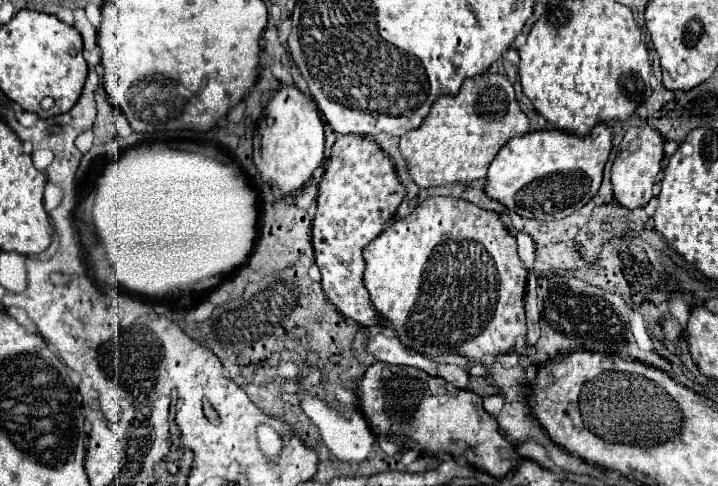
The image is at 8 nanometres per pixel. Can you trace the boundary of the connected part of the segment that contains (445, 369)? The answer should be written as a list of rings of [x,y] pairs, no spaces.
[[[437,363],[437,377],[443,377],[449,383],[453,383],[455,387],[463,387],[463,389],[465,389],[465,385],[469,381],[469,375],[465,373],[463,367],[447,365],[447,363]]]

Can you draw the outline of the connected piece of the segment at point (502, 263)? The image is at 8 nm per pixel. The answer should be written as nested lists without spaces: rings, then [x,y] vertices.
[[[431,197],[431,199],[425,199],[409,217],[397,219],[395,223],[391,223],[379,237],[375,237],[365,247],[363,255],[365,255],[365,263],[367,263],[363,281],[365,281],[365,287],[371,295],[375,309],[381,313],[381,325],[395,329],[401,343],[411,351],[439,355],[439,353],[447,353],[447,351],[451,351],[451,347],[455,347],[455,353],[465,355],[471,363],[479,363],[481,357],[485,357],[485,355],[497,357],[503,353],[511,353],[515,349],[519,335],[523,337],[527,333],[525,311],[523,311],[523,293],[525,293],[525,285],[527,285],[527,269],[525,269],[525,263],[517,255],[517,239],[507,231],[499,213],[495,213],[495,211],[481,209],[481,207],[477,207],[469,201],[463,201],[463,199]]]

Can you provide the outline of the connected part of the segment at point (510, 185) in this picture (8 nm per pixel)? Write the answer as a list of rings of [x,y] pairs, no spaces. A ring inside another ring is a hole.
[[[597,125],[593,131],[585,137],[577,137],[571,133],[563,133],[559,129],[555,131],[527,131],[525,135],[509,139],[495,159],[489,165],[487,177],[485,177],[485,193],[505,205],[509,211],[515,211],[521,217],[537,219],[537,221],[553,221],[563,219],[577,209],[581,209],[585,203],[591,201],[591,197],[597,193],[601,179],[603,179],[603,167],[607,163],[607,157],[611,153],[611,127]]]

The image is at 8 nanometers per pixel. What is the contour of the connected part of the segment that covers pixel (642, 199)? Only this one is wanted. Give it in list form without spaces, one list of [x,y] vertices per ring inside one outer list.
[[[631,127],[625,133],[625,137],[617,147],[617,155],[611,167],[613,195],[623,207],[637,209],[649,203],[649,199],[653,197],[651,189],[655,185],[655,177],[661,171],[661,159],[663,159],[663,137],[659,131],[653,131],[653,127]]]

